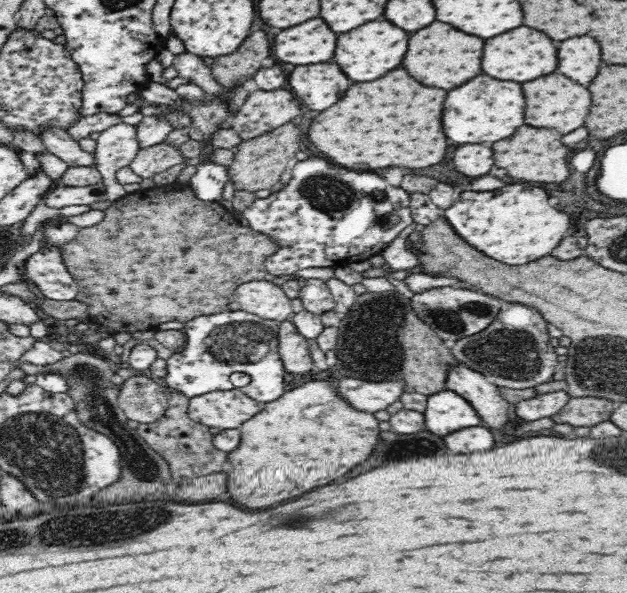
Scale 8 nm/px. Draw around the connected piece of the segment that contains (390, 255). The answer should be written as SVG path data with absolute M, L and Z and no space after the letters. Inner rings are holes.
M412 223L403 231L399 231L393 241L389 242L380 254L389 268L403 270L418 267L420 265L419 259L415 253L407 246L408 237L414 232L420 232L423 225L420 223Z

